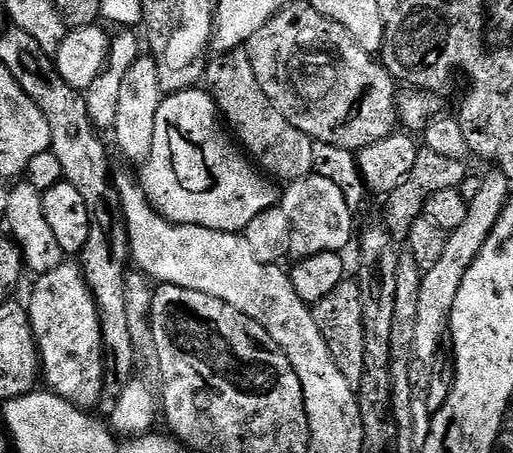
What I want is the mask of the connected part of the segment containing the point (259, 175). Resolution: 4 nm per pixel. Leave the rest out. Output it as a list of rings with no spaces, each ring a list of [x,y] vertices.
[[[204,89],[162,97],[159,116],[155,116],[154,143],[139,173],[145,194],[162,218],[240,234],[255,216],[278,205],[276,185],[228,137],[216,102]]]

